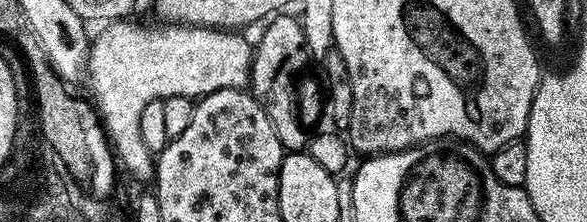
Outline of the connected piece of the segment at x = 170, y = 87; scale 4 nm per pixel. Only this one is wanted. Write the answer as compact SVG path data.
M134 19L111 21L98 34L93 34L86 59L85 76L90 77L92 104L102 119L102 128L109 137L117 164L122 165L138 181L149 182L154 176L155 154L150 152L140 136L140 111L153 101L167 97L201 99L217 89L246 89L250 83L251 42L246 42L241 32L203 27L162 23L137 25Z

